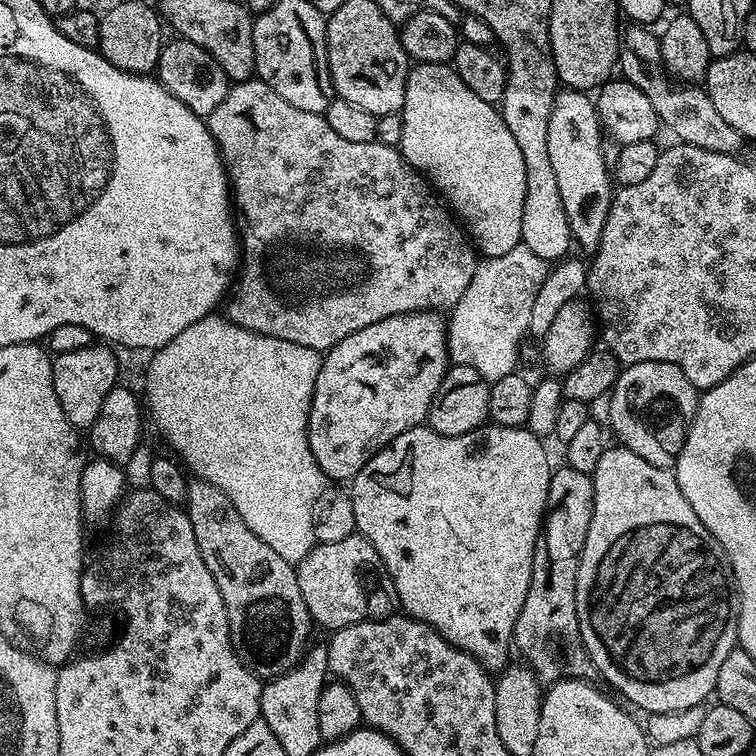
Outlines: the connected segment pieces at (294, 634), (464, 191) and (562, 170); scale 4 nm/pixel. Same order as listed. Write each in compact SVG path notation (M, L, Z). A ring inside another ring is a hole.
M188 481L186 511L194 526L198 554L206 562L206 570L214 574L222 602L226 606L226 622L233 650L246 668L261 678L280 676L300 663L310 647L308 635L314 631L312 616L302 602L296 569L281 558L234 510L234 502L210 482Z
M418 62L408 71L406 94L404 95L404 104L400 113L403 124L402 138L398 147L404 156L404 160L427 178L435 191L446 201L447 207L459 217L467 235L470 237L471 243L478 249L479 255L487 258L498 254L507 254L510 250L521 247L520 235L522 234L522 208L526 192L526 166L523 161L522 150L519 149L518 142L515 141L513 134L510 133L510 130L507 130L505 120L501 118L499 109L493 104L483 102L482 98L474 93L474 90L470 90L470 86L467 86L466 82L462 82L462 78L458 77L455 68L449 63Z
M561 87L550 110L550 130L546 134L546 150L550 154L550 167L562 194L562 207L569 223L571 239L581 244L588 254L596 251L602 238L602 226L612 205L614 180L602 162L602 135L595 99L579 88Z

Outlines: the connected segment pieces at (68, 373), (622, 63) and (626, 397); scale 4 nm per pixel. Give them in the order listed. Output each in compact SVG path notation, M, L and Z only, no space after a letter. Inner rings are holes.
M94 342L82 350L70 350L70 354L53 359L54 394L58 394L66 418L78 430L91 429L98 418L98 410L102 410L102 402L106 402L106 394L117 387L116 375L120 372L120 364L111 351L115 352L103 343Z
M633 23L632 28L625 27L620 38L620 58L618 72L623 79L629 80L646 98L650 98L650 106L658 114L661 125L676 135L681 144L698 146L702 150L714 150L722 154L737 155L740 147L746 144L743 136L718 114L714 102L710 102L707 91L692 82L673 82L662 62L660 36L652 33L651 27ZM672 83L672 84L671 84Z
M666 362L629 364L616 379L607 397L608 420L623 447L634 450L638 458L646 458L659 468L671 469L680 456L688 427L696 417L698 389L678 370Z

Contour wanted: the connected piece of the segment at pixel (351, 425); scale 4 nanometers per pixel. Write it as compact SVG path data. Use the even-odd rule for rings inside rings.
M436 310L431 312L407 312L404 315L382 318L382 322L374 322L374 326L366 326L362 330L350 334L350 338L342 338L342 342L338 342L334 347L323 353L320 369L318 370L318 382L314 386L314 398L308 415L308 445L318 462L318 466L324 471L325 477L329 481L352 481L360 473L362 466L366 466L366 462L370 462L370 458L374 458L374 454L378 454L394 438L398 438L398 434L406 434L406 430L421 427L427 421L430 402L434 402L434 394L438 394L438 386L444 375L447 374L449 367L446 320Z

